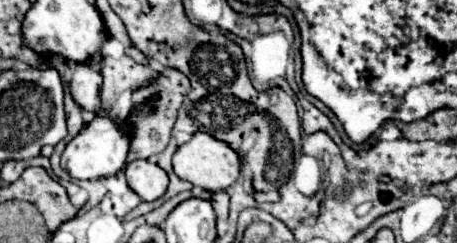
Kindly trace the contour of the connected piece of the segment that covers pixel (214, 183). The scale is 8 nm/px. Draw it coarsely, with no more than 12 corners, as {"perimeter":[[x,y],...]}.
{"perimeter":[[207,133],[173,155],[179,179],[211,193],[239,177],[239,155]]}

